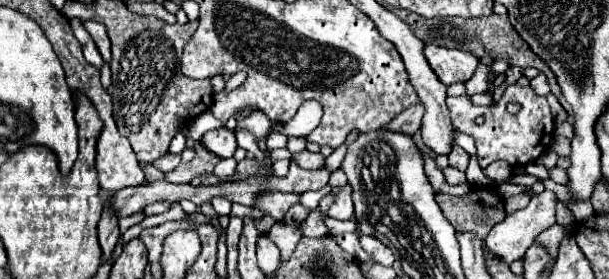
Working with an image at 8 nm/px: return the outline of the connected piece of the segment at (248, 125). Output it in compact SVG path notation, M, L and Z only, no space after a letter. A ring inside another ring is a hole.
M263 112L260 114L251 114L250 116L239 119L238 131L248 131L255 135L256 142L268 135L271 127L271 121Z

